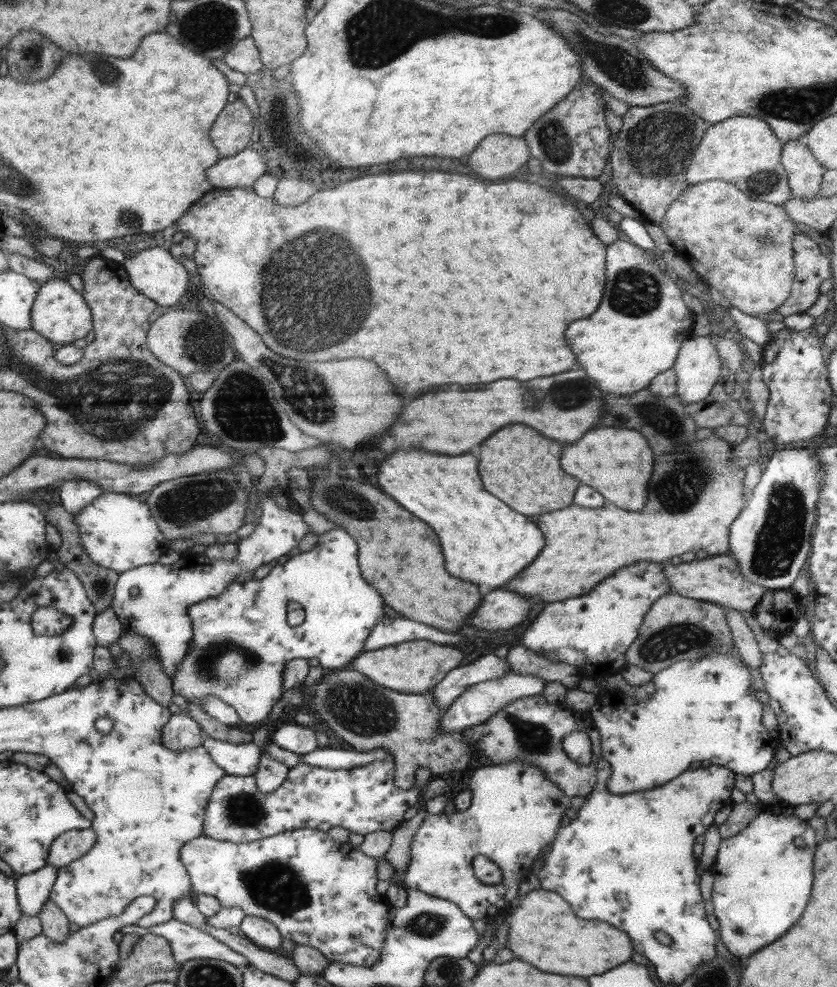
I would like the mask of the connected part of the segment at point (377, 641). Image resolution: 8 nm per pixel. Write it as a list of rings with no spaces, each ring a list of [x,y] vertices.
[[[385,616],[371,629],[371,633],[365,642],[364,651],[381,649],[385,646],[412,640],[429,640],[436,644],[452,647],[462,640],[462,636],[438,630],[409,618],[388,618],[388,616]]]

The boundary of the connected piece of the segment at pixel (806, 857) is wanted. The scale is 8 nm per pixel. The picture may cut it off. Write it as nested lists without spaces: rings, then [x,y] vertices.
[[[779,802],[764,806],[754,803],[758,815],[736,836],[724,838],[712,866],[714,885],[711,892],[714,916],[718,920],[718,938],[736,957],[752,956],[752,950],[760,950],[774,940],[778,940],[787,930],[798,922],[806,910],[808,898],[812,894],[814,882],[813,862],[817,847],[817,835],[812,826],[794,816],[794,806]]]

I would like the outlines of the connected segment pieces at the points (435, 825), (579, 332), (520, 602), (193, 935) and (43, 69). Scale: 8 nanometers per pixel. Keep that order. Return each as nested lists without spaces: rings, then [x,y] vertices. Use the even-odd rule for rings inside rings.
[[[522,762],[479,766],[472,772],[469,788],[472,796],[468,809],[456,812],[446,820],[438,820],[438,816],[434,814],[428,814],[424,818],[412,839],[411,858],[401,887],[406,891],[418,890],[436,898],[455,902],[472,922],[476,922],[486,917],[490,920],[497,919],[501,914],[508,913],[510,903],[518,896],[520,883],[531,871],[532,862],[545,852],[544,848],[548,844],[552,844],[560,824],[566,821],[562,820],[566,810],[571,807],[569,797],[556,788],[556,784],[552,784],[542,770]],[[478,855],[489,858],[500,867],[500,884],[482,884],[480,880],[476,880],[472,861]]]
[[[626,238],[612,241],[606,250],[606,290],[598,310],[584,320],[576,320],[566,330],[566,342],[576,354],[576,362],[604,392],[616,395],[632,394],[648,388],[652,379],[673,368],[682,343],[693,336],[695,313],[690,311],[682,295],[685,294],[664,272],[660,262],[650,260],[648,252]]]
[[[504,590],[488,592],[472,618],[468,620],[468,627],[480,630],[504,630],[512,628],[528,618],[528,613],[534,605],[532,598],[512,594]]]
[[[175,918],[164,924],[150,926],[150,928],[142,928],[135,924],[125,925],[120,931],[124,935],[135,933],[140,937],[150,933],[163,936],[171,946],[173,957],[180,965],[193,958],[208,958],[232,963],[240,969],[252,967],[245,956],[238,954],[222,941],[216,940],[210,933]]]
[[[36,30],[16,34],[7,46],[8,52],[2,56],[8,63],[9,75],[20,82],[38,82],[52,76],[66,56],[66,52]]]

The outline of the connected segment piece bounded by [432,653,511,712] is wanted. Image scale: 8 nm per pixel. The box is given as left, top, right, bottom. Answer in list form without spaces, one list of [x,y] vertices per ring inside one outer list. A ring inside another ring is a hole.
[[[488,654],[478,658],[476,662],[459,665],[446,673],[446,676],[432,688],[437,705],[446,710],[465,690],[472,685],[488,680],[502,678],[511,670],[510,663],[502,657]]]

